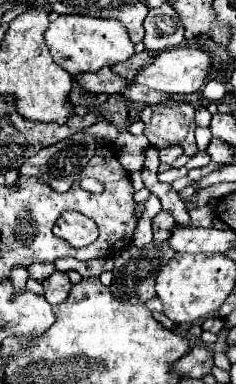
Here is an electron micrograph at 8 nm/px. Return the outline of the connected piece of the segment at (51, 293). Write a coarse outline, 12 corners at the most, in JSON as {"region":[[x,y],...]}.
{"region":[[66,272],[44,280],[44,298],[56,306],[66,300],[70,280]]}

